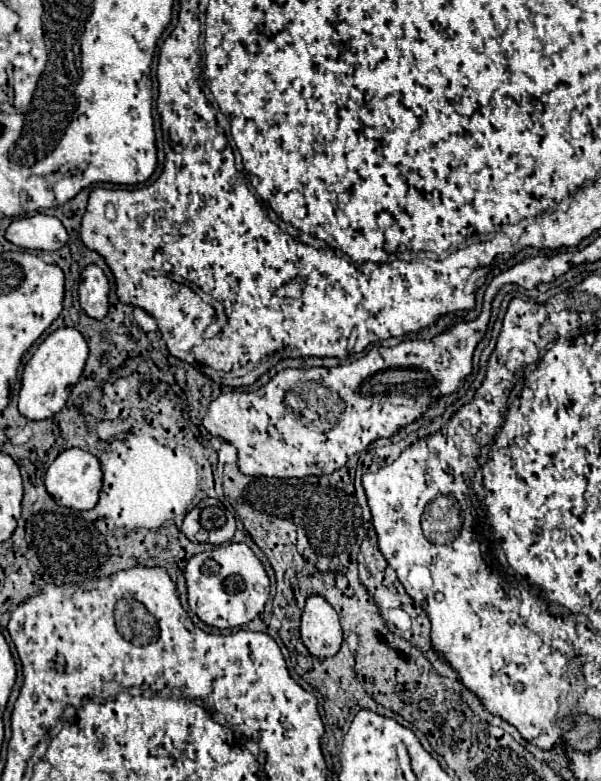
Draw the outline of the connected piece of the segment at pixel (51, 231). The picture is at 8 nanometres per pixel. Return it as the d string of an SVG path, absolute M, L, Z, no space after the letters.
M36 213L30 217L14 219L6 231L6 239L22 249L56 251L66 245L68 233L60 219Z

